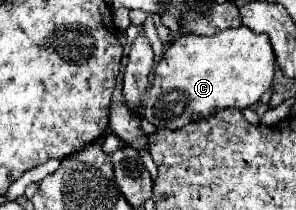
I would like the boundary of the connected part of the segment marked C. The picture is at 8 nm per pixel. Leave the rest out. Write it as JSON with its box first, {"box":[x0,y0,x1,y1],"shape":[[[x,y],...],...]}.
{"box":[144,27,276,129],"shape":[[[230,27],[212,37],[180,35],[164,51],[156,67],[144,119],[156,127],[180,129],[190,121],[204,119],[220,109],[246,109],[260,101],[272,89],[276,55],[268,35],[254,33],[248,27]]]}

